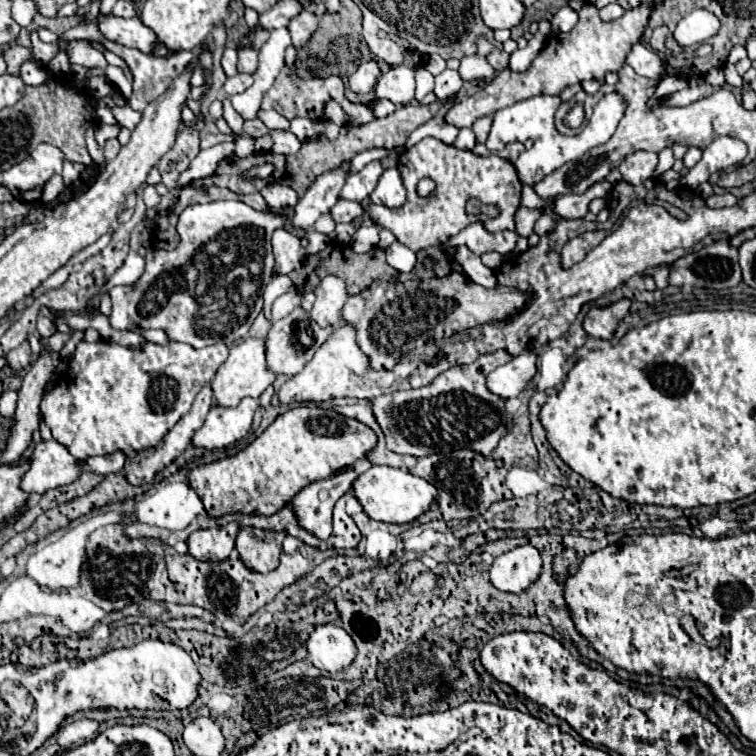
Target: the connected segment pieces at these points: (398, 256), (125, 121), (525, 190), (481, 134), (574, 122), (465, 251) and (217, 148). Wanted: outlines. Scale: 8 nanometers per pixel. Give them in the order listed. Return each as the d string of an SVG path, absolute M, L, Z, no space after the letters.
M394 241L394 243L386 249L386 259L388 259L388 263L390 263L396 271L400 271L400 273L410 273L410 271L414 269L414 265L416 265L416 253L410 251L408 247L404 247L404 245L398 243L398 241Z
M124 105L124 107L110 107L110 111L112 111L112 115L116 117L116 121L120 123L120 125L126 125L126 127L130 127L130 125L138 125L138 121L140 121L140 117L142 117L142 113L138 113L138 111L134 111L130 105Z
M524 185L524 187L522 187L522 205L524 205L524 207L530 207L530 209L536 209L536 207L538 207L538 209L540 209L540 207L546 207L548 203L550 203L550 201L540 199L530 185Z
M478 117L474 123L472 123L472 131L476 133L476 141L478 143L484 143L488 133L490 133L490 121L492 117Z
M578 103L578 105L568 113L566 125L570 125L570 127L580 127L582 121L584 121L584 111L582 111L582 105Z
M460 247L458 253L452 257L452 261L458 261L458 263L464 267L466 275L468 275L474 283L478 283L478 285L482 285L482 287L486 287L486 289L494 289L494 287L498 285L496 275L494 275L488 267L484 267L482 261L480 261L480 257L474 255L468 247Z
M224 141L224 143L218 143L210 149L204 149L198 153L198 157L190 163L190 169L186 173L182 173L180 181L178 181L178 187L184 187L186 183L190 183L192 179L200 179L200 177L208 177L214 173L214 169L218 167L218 163L222 159L226 159L228 155L234 153L234 143L232 141Z

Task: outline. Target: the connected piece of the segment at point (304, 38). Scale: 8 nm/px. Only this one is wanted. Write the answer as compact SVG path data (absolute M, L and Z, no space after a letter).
M300 13L298 17L294 17L294 21L290 21L288 29L292 35L292 45L296 49L302 49L318 29L318 17L314 17L312 13Z

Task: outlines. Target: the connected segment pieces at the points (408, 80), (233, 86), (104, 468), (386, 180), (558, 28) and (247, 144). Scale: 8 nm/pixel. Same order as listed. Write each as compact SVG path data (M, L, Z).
M398 65L382 73L382 77L376 83L376 97L392 101L396 107L412 103L414 101L414 69Z
M238 73L238 75L230 77L230 79L226 79L224 91L228 93L228 97L232 97L232 95L236 95L236 93L246 91L250 85L252 85L252 75L248 75L248 73Z
M114 453L114 455L104 455L104 457L88 457L84 461L78 461L82 467L88 467L88 471L96 475L110 475L116 471L122 471L126 461L124 453Z
M390 167L382 173L376 189L370 195L370 201L386 207L402 207L406 201L406 189L402 185L400 171L396 167Z
M566 5L552 17L552 31L554 33L566 33L576 25L576 21L578 21L578 13Z
M242 135L240 139L236 139L236 155L238 157L248 157L254 153L254 139L248 135Z

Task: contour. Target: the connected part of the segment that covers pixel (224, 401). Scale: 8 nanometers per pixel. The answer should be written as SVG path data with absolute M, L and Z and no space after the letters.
M244 339L240 345L234 345L230 349L228 359L218 367L210 387L214 393L214 401L220 407L236 407L240 399L244 397L260 397L262 391L274 383L274 373L266 369L266 359L264 359L264 349L262 349L262 339Z

